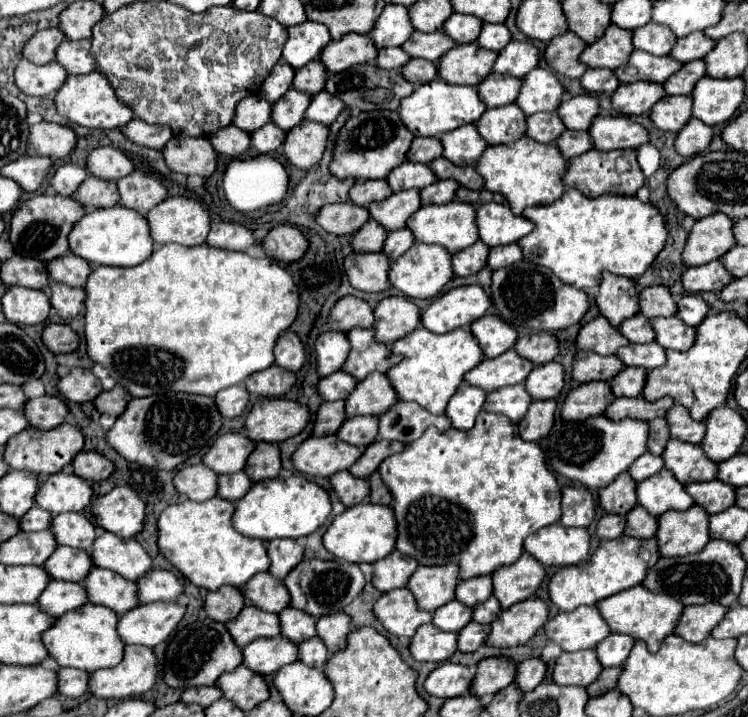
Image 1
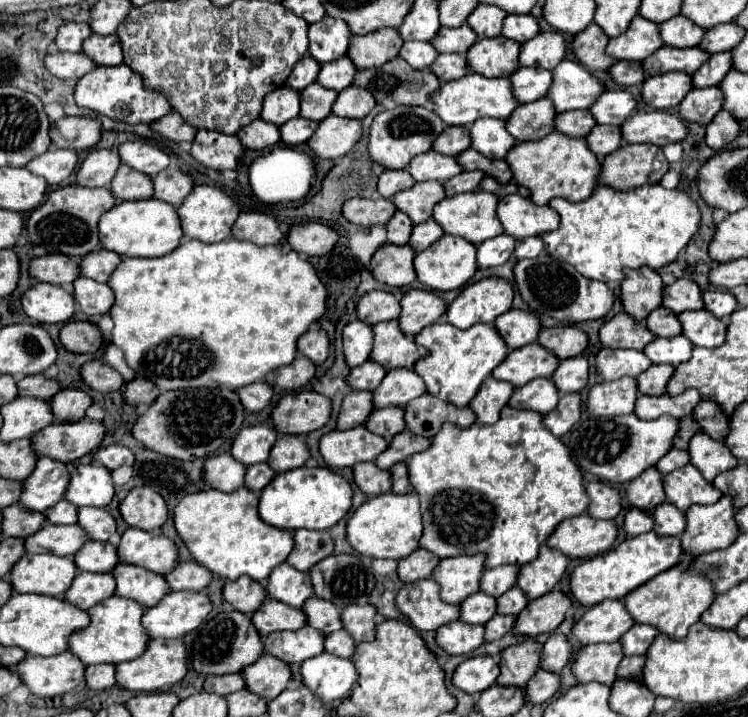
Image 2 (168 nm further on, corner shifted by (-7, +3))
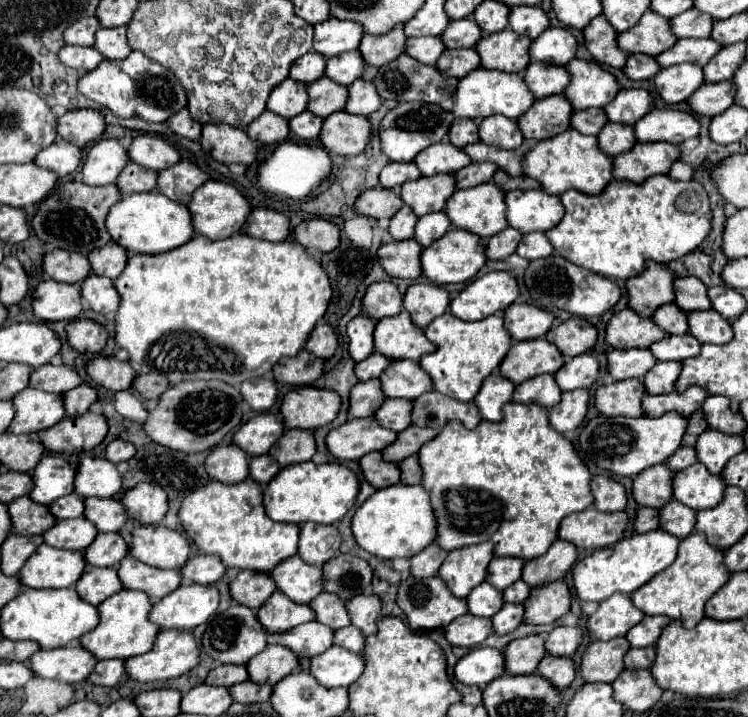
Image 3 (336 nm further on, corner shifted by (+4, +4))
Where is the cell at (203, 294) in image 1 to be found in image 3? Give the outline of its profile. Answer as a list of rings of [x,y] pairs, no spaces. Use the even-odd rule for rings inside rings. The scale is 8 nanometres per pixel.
[[[196,234],[190,242],[184,246],[178,246],[176,250],[164,252],[164,254],[130,254],[124,272],[114,280],[114,286],[120,294],[120,306],[116,310],[116,326],[114,326],[114,342],[116,346],[124,348],[130,354],[130,362],[138,366],[150,366],[152,372],[160,372],[168,378],[170,386],[184,382],[184,380],[220,380],[232,386],[240,386],[244,380],[264,376],[272,370],[272,366],[284,358],[284,356],[296,356],[298,350],[304,346],[308,334],[316,326],[316,322],[324,316],[328,302],[332,298],[330,280],[320,266],[318,260],[314,260],[300,244],[292,242],[266,242],[260,238],[252,238],[246,234],[234,234],[224,240],[208,240],[200,234]]]

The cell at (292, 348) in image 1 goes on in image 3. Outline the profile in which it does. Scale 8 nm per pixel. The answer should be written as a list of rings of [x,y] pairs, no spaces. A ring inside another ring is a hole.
[[[320,322],[320,324],[312,330],[312,334],[308,336],[308,340],[306,340],[306,344],[304,344],[304,350],[312,352],[312,354],[318,356],[318,358],[332,358],[336,346],[338,346],[338,338],[336,338],[332,326]]]

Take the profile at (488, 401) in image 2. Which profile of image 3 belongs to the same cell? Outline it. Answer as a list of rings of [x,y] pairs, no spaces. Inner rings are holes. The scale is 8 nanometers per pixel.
[[[492,372],[492,376],[488,376],[488,380],[484,380],[484,384],[480,386],[480,392],[476,394],[474,400],[474,404],[480,410],[480,416],[490,422],[500,420],[502,406],[510,402],[512,392],[514,392],[514,384],[502,378],[498,372]]]

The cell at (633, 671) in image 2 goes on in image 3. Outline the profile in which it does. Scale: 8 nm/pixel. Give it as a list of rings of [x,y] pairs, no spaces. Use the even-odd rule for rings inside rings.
[[[654,646],[648,648],[630,648],[624,656],[624,668],[626,670],[638,670],[638,668],[650,668],[656,652]]]

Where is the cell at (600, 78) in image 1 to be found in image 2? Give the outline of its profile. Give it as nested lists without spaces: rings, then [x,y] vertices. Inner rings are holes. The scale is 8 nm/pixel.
[[[617,61],[611,67],[611,75],[619,85],[637,85],[645,81],[645,73],[643,73],[643,63],[639,61]]]

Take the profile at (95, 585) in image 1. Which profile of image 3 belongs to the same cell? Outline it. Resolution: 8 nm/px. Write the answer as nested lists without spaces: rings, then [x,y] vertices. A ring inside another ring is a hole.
[[[126,556],[118,564],[118,578],[124,588],[146,592],[152,602],[162,600],[182,582],[176,570],[148,568],[146,564],[140,564],[140,560],[132,560],[130,556]]]

